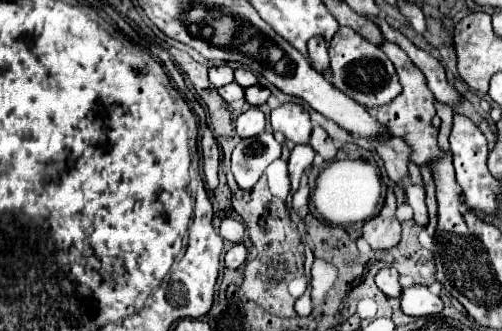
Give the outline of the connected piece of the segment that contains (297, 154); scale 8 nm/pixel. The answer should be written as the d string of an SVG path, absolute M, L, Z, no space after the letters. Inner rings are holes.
M295 145L295 149L291 151L291 159L289 159L289 179L291 179L291 193L287 197L287 205L289 205L289 213L293 221L301 221L301 217L295 213L295 209L291 207L291 197L293 193L299 189L299 181L303 171L313 163L315 151L311 149L311 145Z

